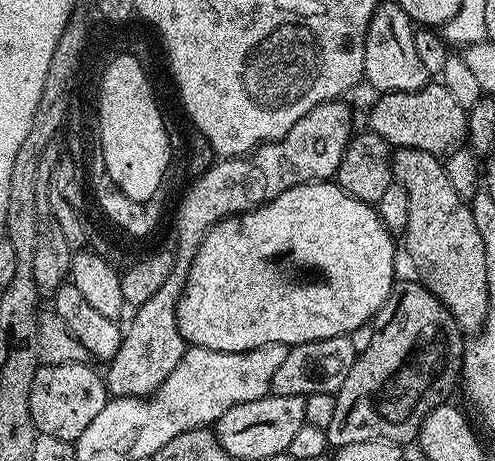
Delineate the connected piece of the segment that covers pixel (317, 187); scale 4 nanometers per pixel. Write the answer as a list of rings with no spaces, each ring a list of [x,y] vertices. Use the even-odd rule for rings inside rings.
[[[331,180],[311,181],[305,185],[290,187],[290,191],[282,191],[282,195],[278,195],[273,199],[273,201],[267,201],[265,205],[260,205],[257,209],[250,210],[249,213],[238,213],[234,217],[225,217],[224,220],[218,222],[218,224],[212,226],[212,228],[209,229],[207,235],[202,239],[202,243],[198,247],[198,255],[194,255],[194,263],[190,267],[190,275],[186,279],[186,287],[178,299],[178,311],[176,312],[176,318],[178,319],[178,331],[182,334],[185,342],[187,342],[189,346],[195,347],[197,349],[209,349],[210,351],[222,351],[223,353],[245,353],[254,347],[266,347],[270,343],[278,343],[279,345],[286,345],[291,347],[293,345],[301,345],[302,343],[317,341],[318,339],[330,339],[331,337],[349,336],[358,327],[369,324],[369,322],[375,318],[376,314],[380,312],[380,308],[388,302],[388,296],[390,296],[392,293],[394,278],[397,276],[395,273],[396,249],[398,253],[398,245],[397,242],[395,245],[395,243],[392,241],[395,241],[393,234],[388,232],[388,229],[385,227],[384,221],[381,219],[379,212],[377,212],[373,206],[362,203],[358,199],[354,199],[346,191],[342,191],[340,186],[333,183]]]

